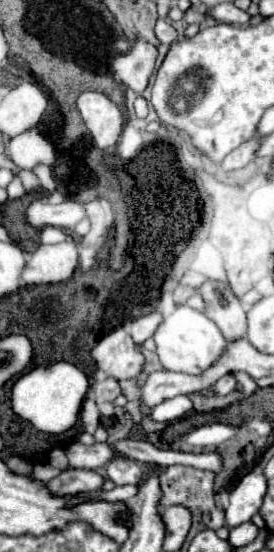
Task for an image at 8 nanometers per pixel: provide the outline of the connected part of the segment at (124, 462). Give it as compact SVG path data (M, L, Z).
M114 456L108 462L108 478L122 486L122 484L140 484L142 480L142 468L136 460L126 456Z

